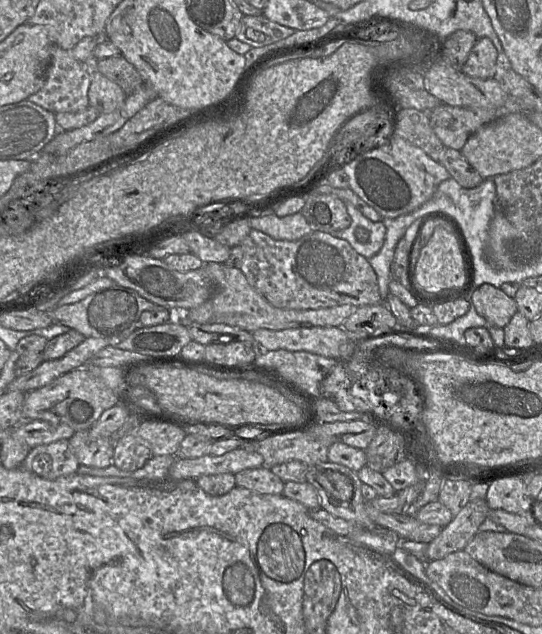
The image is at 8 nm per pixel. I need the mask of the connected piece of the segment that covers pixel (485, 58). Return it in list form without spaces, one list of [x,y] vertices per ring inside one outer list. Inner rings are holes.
[[[478,38],[461,71],[474,78],[498,78],[497,56],[497,49],[489,38]]]

